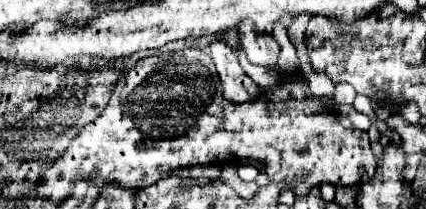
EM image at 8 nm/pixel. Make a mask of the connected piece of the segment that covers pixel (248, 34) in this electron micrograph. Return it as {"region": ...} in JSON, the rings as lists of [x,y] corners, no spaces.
{"region":[[[245,22],[245,24],[239,24],[239,40],[241,40],[241,48],[247,54],[247,60],[251,64],[263,66],[263,68],[277,66],[281,48],[273,40],[273,36],[267,36],[267,34],[257,36],[257,32],[253,32],[253,24]]]}

